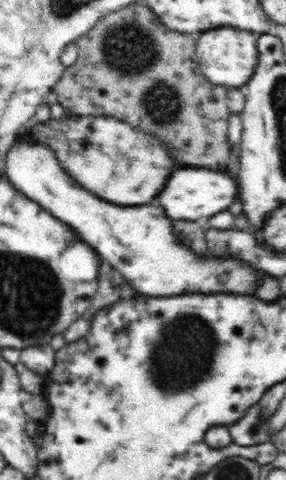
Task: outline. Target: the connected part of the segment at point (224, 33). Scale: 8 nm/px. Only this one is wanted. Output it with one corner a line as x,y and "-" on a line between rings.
223,25
215,30
203,32
199,40
196,39
196,58
199,61
201,74
208,79
208,82
213,82
217,86
244,89
251,80
258,61
257,39
257,34
231,25

